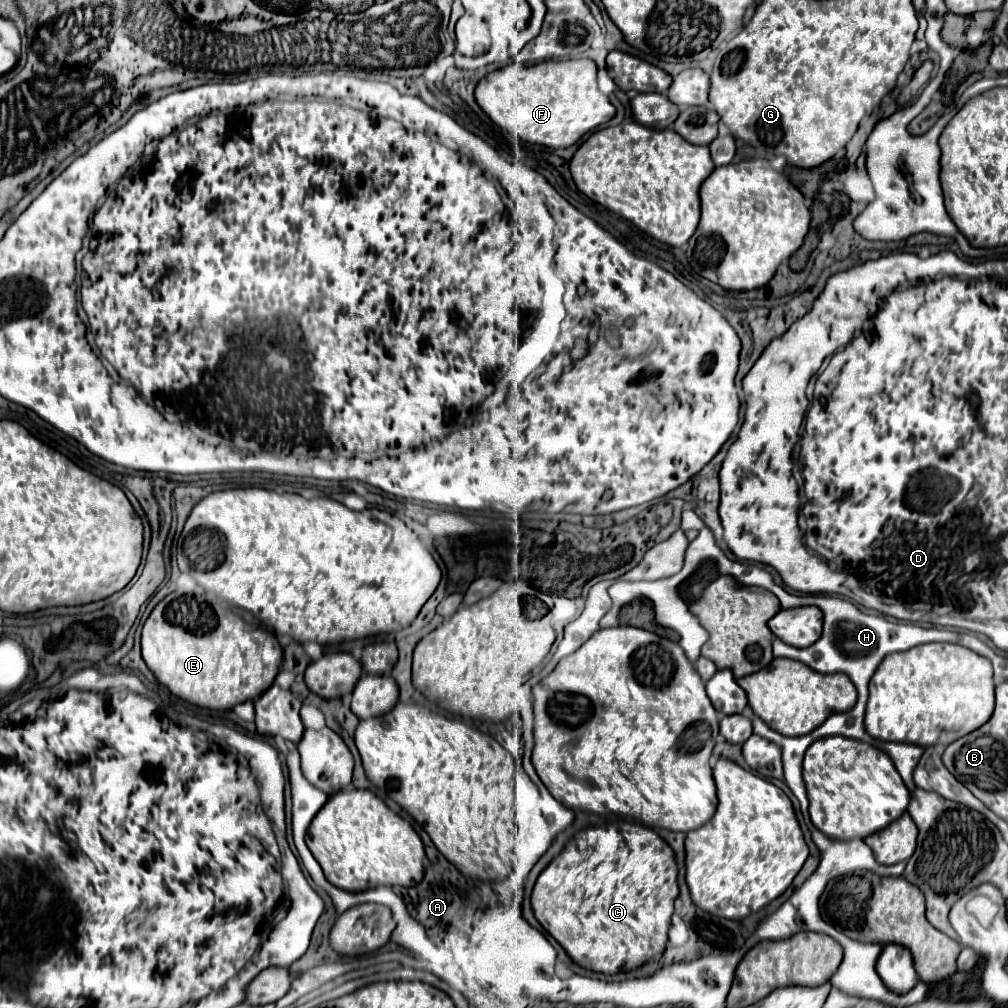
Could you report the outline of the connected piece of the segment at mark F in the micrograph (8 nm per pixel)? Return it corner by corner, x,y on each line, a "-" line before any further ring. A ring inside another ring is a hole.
549,60
539,64
509,64
479,80
477,104
512,137
549,148
569,148
589,130
609,122
615,108
597,88
593,60

